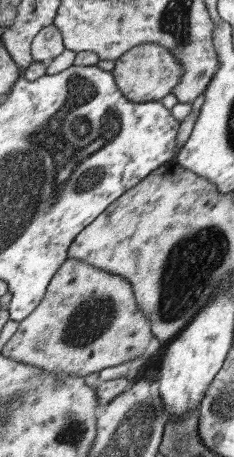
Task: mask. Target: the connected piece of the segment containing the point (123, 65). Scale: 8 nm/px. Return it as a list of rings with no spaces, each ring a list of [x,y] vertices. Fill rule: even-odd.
[[[147,42],[129,49],[116,59],[111,73],[115,77],[117,87],[129,101],[147,103],[159,102],[165,95],[171,94],[173,87],[181,82],[185,68],[167,48],[155,42]]]

